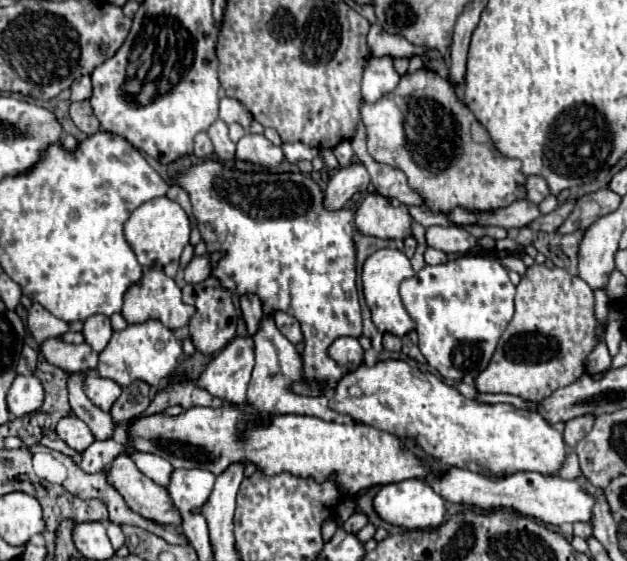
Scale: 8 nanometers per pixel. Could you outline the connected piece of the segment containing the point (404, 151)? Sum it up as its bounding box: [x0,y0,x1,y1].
[362,69,526,213]

